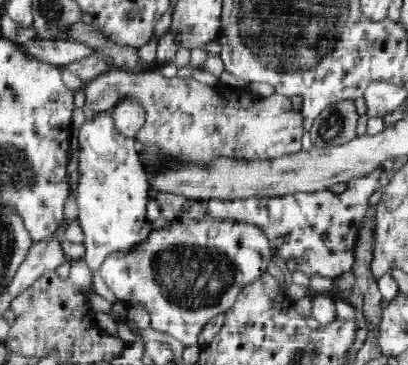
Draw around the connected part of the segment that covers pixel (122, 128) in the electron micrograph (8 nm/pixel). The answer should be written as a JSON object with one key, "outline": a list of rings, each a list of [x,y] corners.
{"outline":[[[121,99],[109,113],[116,130],[125,138],[134,139],[145,123],[144,108],[134,99]]]}

